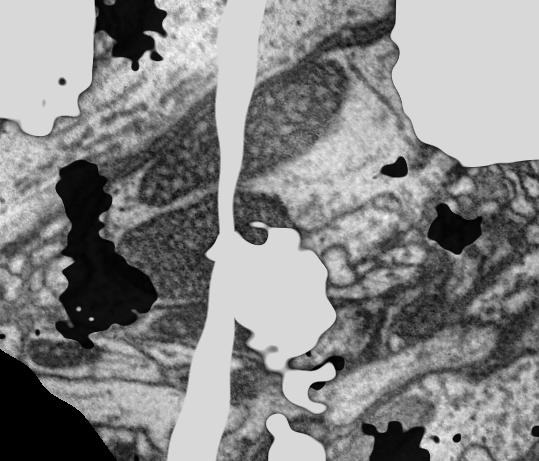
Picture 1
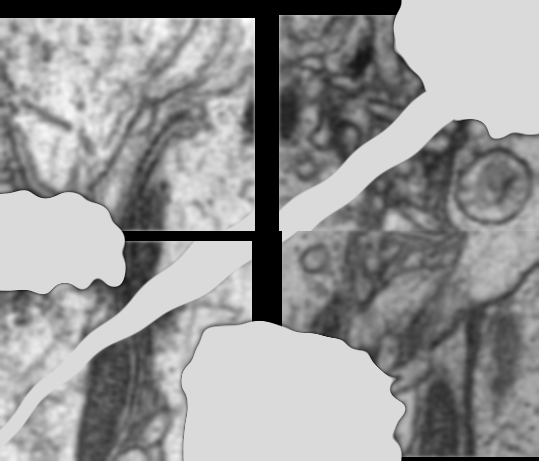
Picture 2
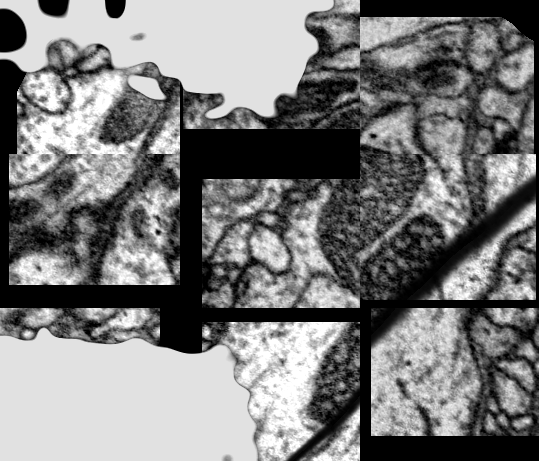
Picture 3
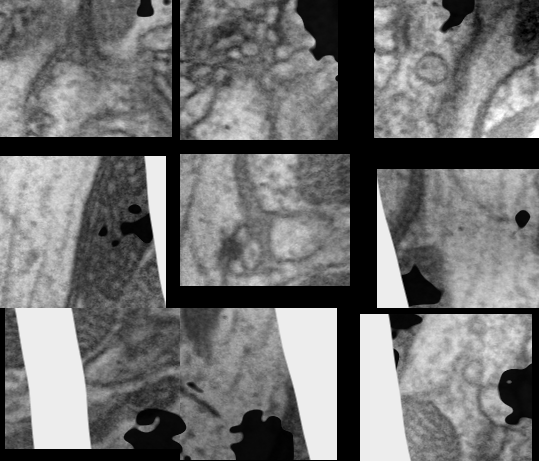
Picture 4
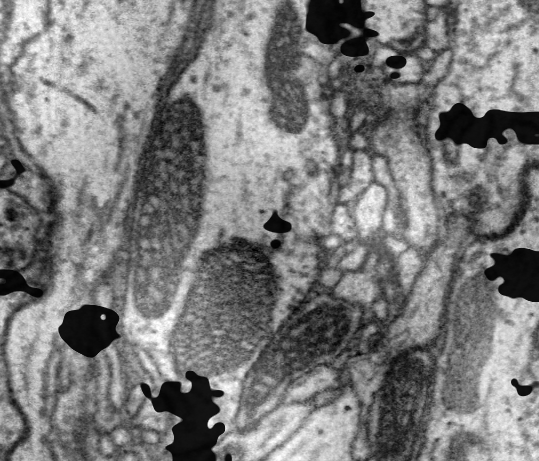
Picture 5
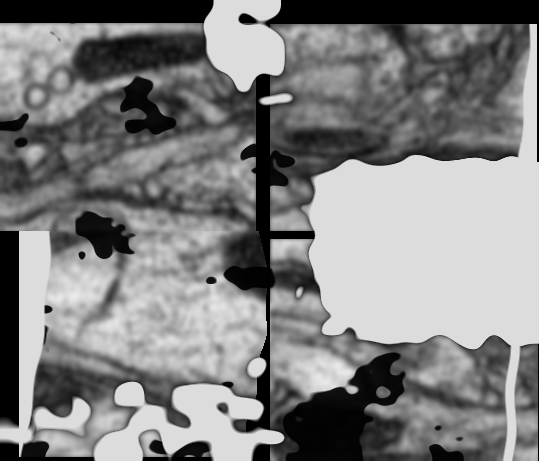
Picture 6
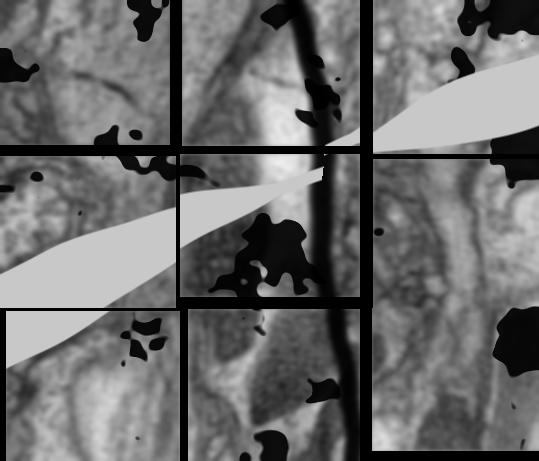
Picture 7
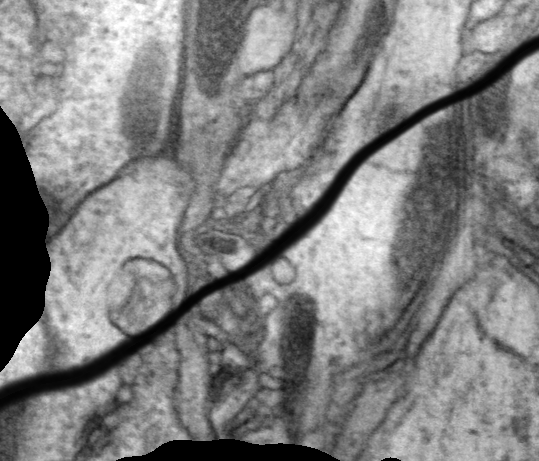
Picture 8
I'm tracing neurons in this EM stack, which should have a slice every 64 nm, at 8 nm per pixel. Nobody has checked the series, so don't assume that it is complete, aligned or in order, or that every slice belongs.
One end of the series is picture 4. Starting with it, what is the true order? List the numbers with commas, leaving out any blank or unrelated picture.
4, 3, 1, 5, 7, 6, 8, 2

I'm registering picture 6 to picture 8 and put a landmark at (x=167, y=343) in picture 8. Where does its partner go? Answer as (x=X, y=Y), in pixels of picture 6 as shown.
(x=157, y=180)

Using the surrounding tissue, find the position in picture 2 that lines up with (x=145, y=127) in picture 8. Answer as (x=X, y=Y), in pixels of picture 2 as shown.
(x=499, y=326)

